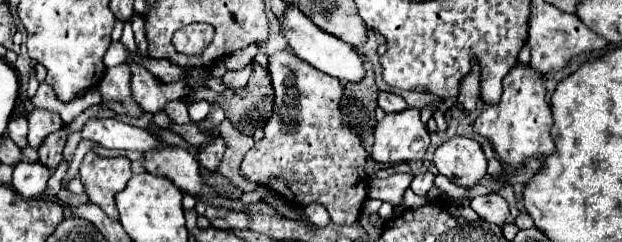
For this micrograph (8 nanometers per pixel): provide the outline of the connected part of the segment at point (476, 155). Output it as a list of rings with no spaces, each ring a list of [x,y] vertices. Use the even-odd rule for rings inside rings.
[[[453,137],[437,147],[433,163],[441,175],[459,179],[459,185],[471,187],[487,173],[487,159],[481,145],[469,137]]]

